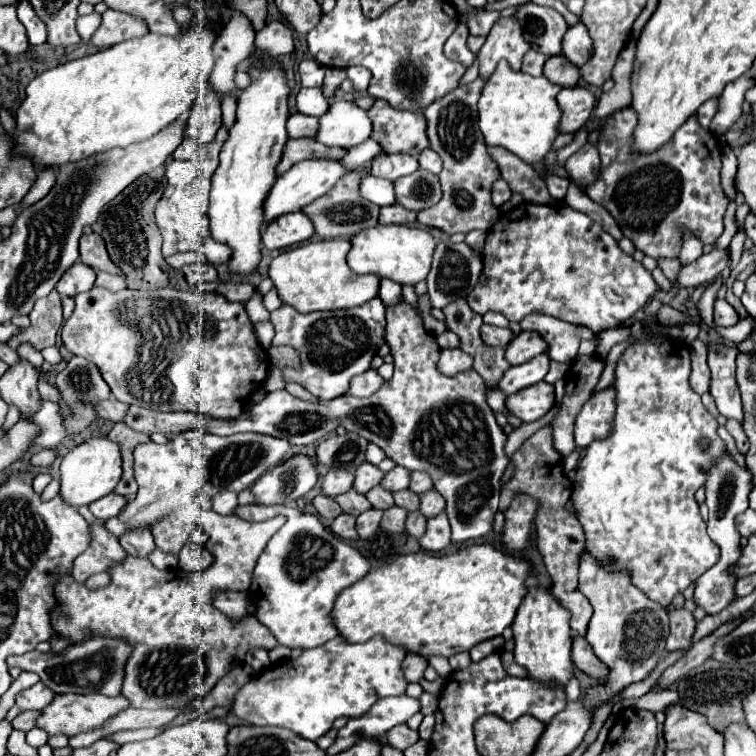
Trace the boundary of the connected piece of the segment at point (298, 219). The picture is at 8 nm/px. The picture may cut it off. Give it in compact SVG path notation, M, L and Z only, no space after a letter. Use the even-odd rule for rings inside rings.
M297 211L297 213L287 213L269 223L265 233L261 235L261 241L267 249L283 249L311 239L313 233L315 227L311 219L303 211Z

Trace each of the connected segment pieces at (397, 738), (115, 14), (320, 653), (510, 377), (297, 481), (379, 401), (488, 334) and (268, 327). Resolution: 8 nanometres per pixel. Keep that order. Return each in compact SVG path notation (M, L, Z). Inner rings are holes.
M399 725L399 727L393 727L391 731L387 731L385 739L387 739L387 743L393 745L395 749L405 751L409 745L413 745L413 743L419 741L419 733L413 731L413 729L409 729L407 725Z
M109 9L103 13L103 23L97 29L97 33L91 37L91 43L95 47L109 47L133 37L141 37L143 33L149 33L149 29L141 19L135 19L135 15L127 15L123 11Z
M381 635L355 645L335 637L321 647L303 651L297 659L281 663L273 671L269 667L253 677L237 691L233 713L251 725L285 727L303 739L317 741L333 727L337 717L361 717L377 699L403 695L407 687L401 671L403 659L405 651L385 643Z
M543 353L523 365L513 365L507 369L507 373L503 373L503 379L499 381L497 387L501 387L501 391L505 395L513 395L525 387L531 387L531 385L543 381L543 377L549 371L549 361L551 359Z
M303 455L291 457L283 465L277 465L263 473L251 487L257 505L293 503L303 497L317 483L317 471Z
M407 303L387 309L387 335L391 353L395 357L395 373L375 395L355 399L341 395L331 401L309 403L279 389L255 405L249 415L241 413L237 419L223 421L195 413L163 413L143 407L131 407L125 423L145 435L163 433L177 435L187 429L205 429L215 435L233 435L241 431L255 431L273 437L287 437L293 445L311 445L329 439L337 427L361 433L367 441L379 445L389 459L409 471L425 471L431 475L435 489L447 501L445 513L451 523L451 541L463 543L477 539L491 531L493 515L499 505L501 475L507 467L503 453L507 435L497 425L491 407L485 401L485 383L473 369L457 377L445 377L437 371L439 347L435 339L423 329L421 317Z
M483 325L481 327L481 337L485 345L491 347L507 347L509 341L513 339L513 333L509 327L495 327L495 325Z
M271 321L253 323L253 331L255 331L255 335L257 335L261 347L263 347L263 349L269 349L271 339L273 339L273 335L275 335L275 331L273 331L273 323L271 323Z

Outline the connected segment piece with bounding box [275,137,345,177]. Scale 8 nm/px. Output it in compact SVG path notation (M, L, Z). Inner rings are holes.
M303 137L303 139L289 139L285 143L285 149L283 149L283 157L279 161L279 167L275 169L277 171L277 177L283 175L291 165L299 163L299 161L305 161L305 159L341 159L345 155L343 149L337 149L333 147L329 151L329 147L323 147L321 143L317 143L315 139L309 139L309 137Z

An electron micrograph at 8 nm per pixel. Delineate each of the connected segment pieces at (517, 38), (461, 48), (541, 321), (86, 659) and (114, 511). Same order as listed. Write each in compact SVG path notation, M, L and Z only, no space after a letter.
M499 17L495 27L489 31L487 41L479 51L479 75L489 79L501 59L507 59L511 69L519 71L523 55L531 49L523 39L519 23L515 17Z
M459 21L457 29L453 31L453 35L451 35L451 37L447 39L447 43L445 43L445 55L447 55L449 59L453 59L453 61L461 61L463 65L471 67L475 55L473 55L473 53L469 51L469 47L467 47L467 35L469 35L467 25L465 25L463 21Z
M527 315L521 321L521 329L537 331L549 345L549 351L547 351L549 357L561 363L571 363L577 357L581 339L595 338L591 329L577 327L573 323L563 323L547 315Z
M89 639L83 645L67 647L57 653L41 653L31 651L23 655L9 655L7 665L19 667L23 671L33 671L41 677L41 683L49 687L53 693L103 693L103 695L119 695L123 683L125 661L131 653L131 645L123 639Z
M111 493L111 495L105 495L103 499L97 499L95 503L89 505L89 511L97 517L97 519L111 519L115 515L119 515L119 511L127 505L127 499L117 495L117 493Z

